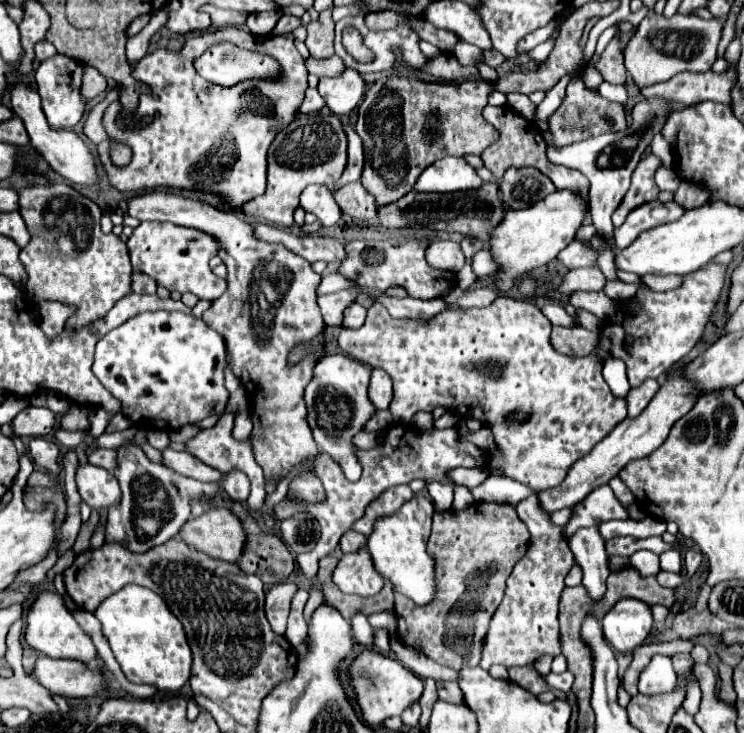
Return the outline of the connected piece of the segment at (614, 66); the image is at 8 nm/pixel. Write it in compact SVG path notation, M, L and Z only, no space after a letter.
M614 38L608 48L604 50L600 62L596 64L596 68L600 70L602 78L614 84L624 84L626 82L626 68L624 68L624 56L620 50L620 40Z

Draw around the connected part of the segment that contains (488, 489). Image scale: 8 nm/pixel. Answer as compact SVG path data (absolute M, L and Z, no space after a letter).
M490 474L480 486L470 488L476 502L508 502L516 504L518 500L536 494L528 486L518 484L516 480L510 480L508 476L494 476Z

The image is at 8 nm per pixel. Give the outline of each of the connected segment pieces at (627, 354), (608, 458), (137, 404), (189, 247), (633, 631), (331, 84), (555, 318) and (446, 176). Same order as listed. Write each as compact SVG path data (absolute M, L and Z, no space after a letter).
M708 264L706 268L686 276L682 286L674 290L657 293L644 284L635 295L640 308L644 310L640 310L636 316L626 316L624 310L618 310L616 318L604 328L604 332L612 338L612 356L626 362L632 388L642 384L646 378L658 378L692 350L704 330L706 320L710 318L720 290L724 288L724 274L724 266Z
M680 368L674 370L666 378L666 382L658 390L658 394L650 400L650 404L644 408L644 412L640 416L622 420L604 440L600 440L592 448L590 454L586 454L584 458L576 460L570 466L570 472L566 474L566 478L562 480L562 484L558 484L558 486L554 486L550 490L542 490L538 494L538 500L542 504L542 510L546 510L546 514L554 514L554 512L558 512L562 508L576 506L578 500L584 500L594 488L598 488L602 484L608 484L610 478L618 476L620 468L624 468L628 462L648 456L652 450L656 450L666 440L672 424L678 418L682 418L686 412L690 412L690 408L698 400L698 398L694 398L696 390L690 388L690 382L684 376L678 376L678 374L682 374Z
M144 312L110 330L96 344L92 372L120 402L120 412L134 424L174 432L212 414L222 414L228 390L224 388L224 338L184 312Z
M140 222L126 244L134 272L148 274L158 286L164 286L170 292L192 292L200 299L213 301L226 291L226 280L214 275L208 266L208 260L216 254L218 246L214 238L204 232L168 222Z
M622 598L602 618L604 638L620 652L638 648L652 628L652 612L648 604L634 598Z
M344 68L336 78L320 78L318 92L326 98L326 106L336 114L350 114L364 98L366 82L354 68Z
M550 302L550 304L546 304L542 310L544 310L544 314L550 318L552 324L558 324L558 326L574 326L572 318L566 314L566 310L564 310L560 304Z
M446 156L436 160L422 172L414 190L416 192L460 192L480 188L484 180L476 174L476 170L464 160L456 156Z

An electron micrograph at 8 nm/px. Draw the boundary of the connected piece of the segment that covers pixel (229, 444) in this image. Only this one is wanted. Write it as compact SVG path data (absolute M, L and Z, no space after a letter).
M222 414L216 426L198 432L194 438L190 438L190 440L186 442L186 452L190 452L192 456L196 456L198 460L202 460L204 464L208 464L208 466L220 470L222 474L230 472L232 468L242 470L242 472L250 478L250 482L252 482L252 502L248 502L248 506L250 506L252 510L260 512L262 506L264 506L264 494L266 494L262 468L260 468L260 466L256 464L256 460L254 460L250 442L248 442L248 440L246 440L246 442L236 442L236 440L230 436L230 434L232 434L232 426L234 426L234 416L232 416L232 414Z

